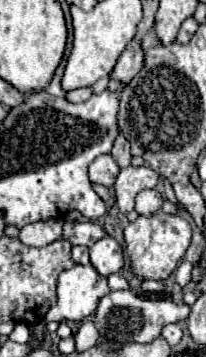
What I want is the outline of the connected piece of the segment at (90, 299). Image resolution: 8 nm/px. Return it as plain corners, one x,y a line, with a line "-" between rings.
72,266
58,276
58,302
48,310
44,322
84,320
94,316
102,296
110,292
106,278
100,276
94,266

